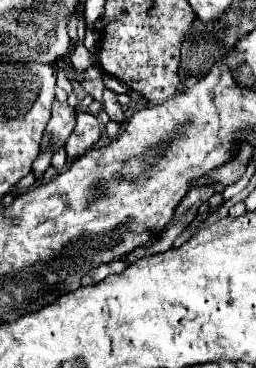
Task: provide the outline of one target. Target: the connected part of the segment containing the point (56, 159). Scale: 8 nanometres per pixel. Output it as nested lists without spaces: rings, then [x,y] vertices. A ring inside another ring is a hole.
[[[61,147],[58,152],[52,156],[51,164],[57,170],[57,174],[62,174],[67,170],[66,165],[67,155],[64,147]]]

